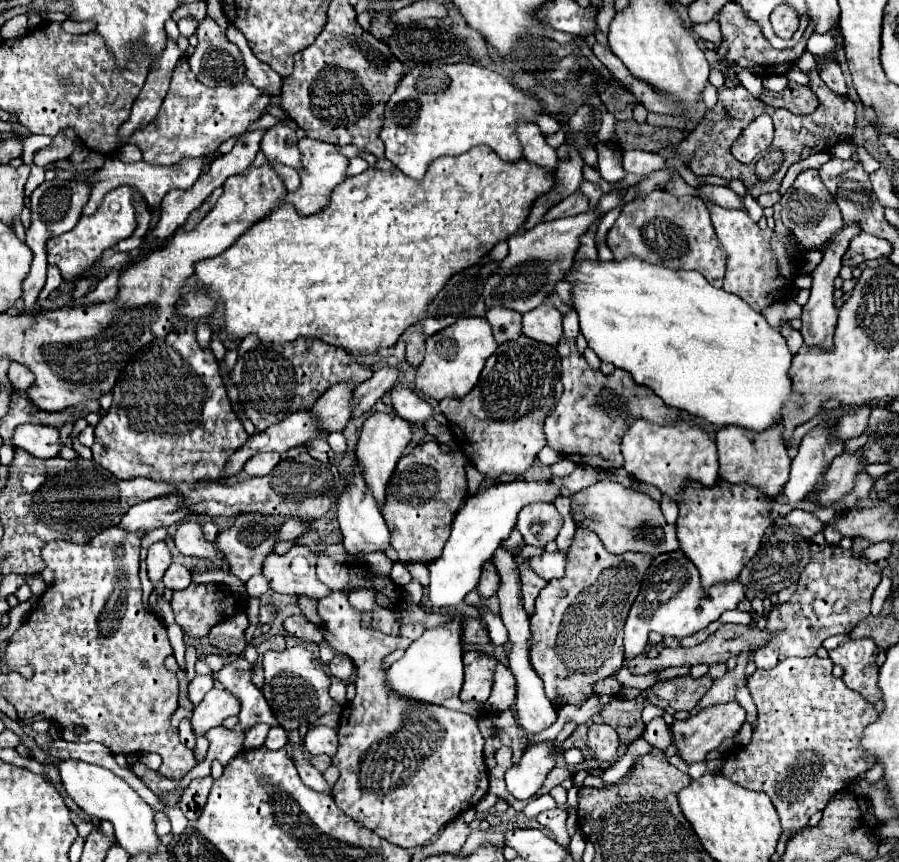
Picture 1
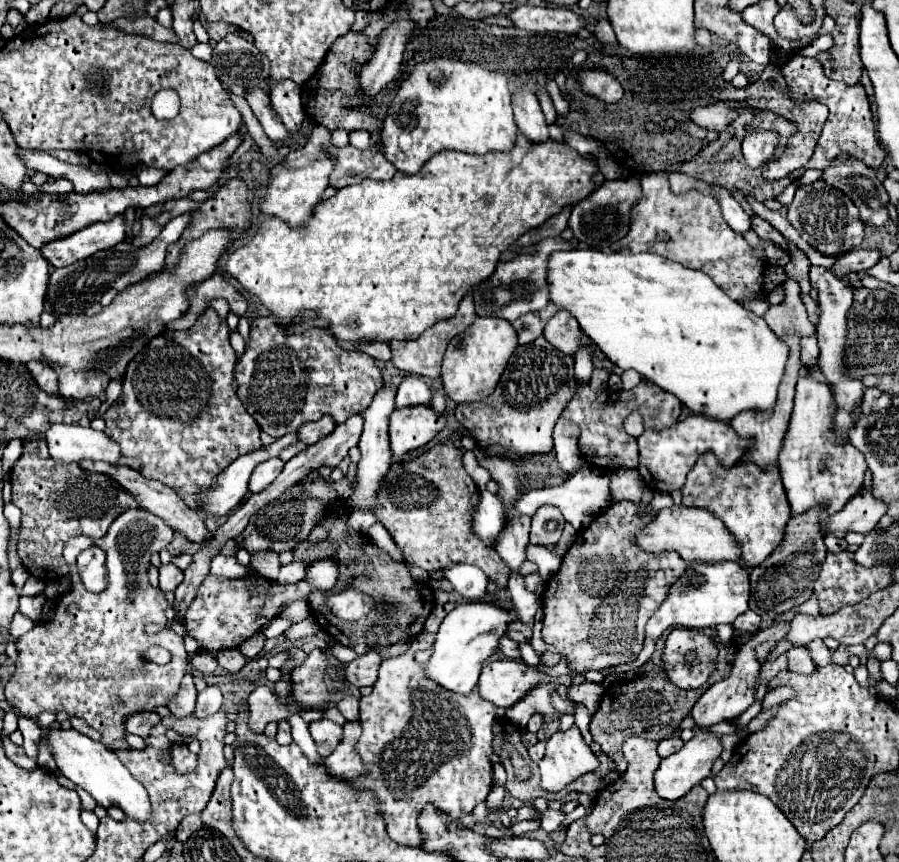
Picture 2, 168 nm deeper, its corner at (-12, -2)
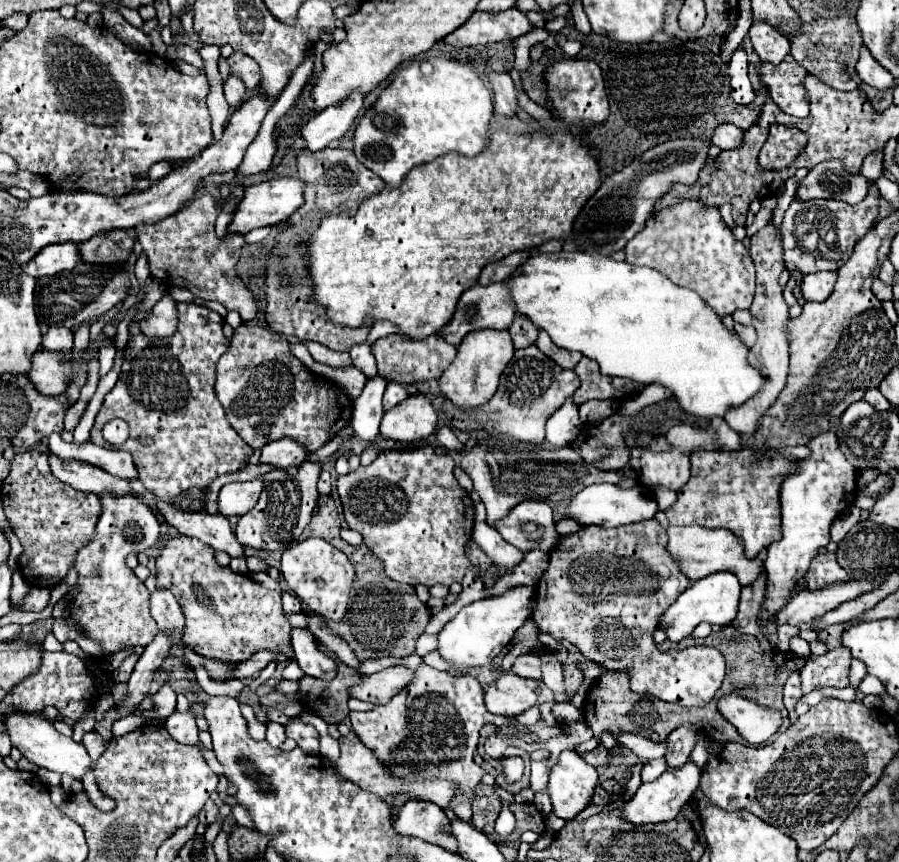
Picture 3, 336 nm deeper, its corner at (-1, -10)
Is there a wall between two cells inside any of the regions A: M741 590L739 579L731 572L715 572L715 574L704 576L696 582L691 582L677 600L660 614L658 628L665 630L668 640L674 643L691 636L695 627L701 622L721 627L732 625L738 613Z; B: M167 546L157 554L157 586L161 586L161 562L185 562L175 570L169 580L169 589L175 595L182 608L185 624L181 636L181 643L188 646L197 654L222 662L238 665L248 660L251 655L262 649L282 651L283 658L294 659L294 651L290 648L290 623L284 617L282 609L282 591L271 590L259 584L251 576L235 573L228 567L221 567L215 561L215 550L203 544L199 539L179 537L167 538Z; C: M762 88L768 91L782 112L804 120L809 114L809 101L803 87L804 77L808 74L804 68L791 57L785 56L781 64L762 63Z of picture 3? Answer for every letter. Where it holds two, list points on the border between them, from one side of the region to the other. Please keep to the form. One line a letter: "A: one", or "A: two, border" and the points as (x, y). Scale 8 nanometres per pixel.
A: one
B: one
C: one

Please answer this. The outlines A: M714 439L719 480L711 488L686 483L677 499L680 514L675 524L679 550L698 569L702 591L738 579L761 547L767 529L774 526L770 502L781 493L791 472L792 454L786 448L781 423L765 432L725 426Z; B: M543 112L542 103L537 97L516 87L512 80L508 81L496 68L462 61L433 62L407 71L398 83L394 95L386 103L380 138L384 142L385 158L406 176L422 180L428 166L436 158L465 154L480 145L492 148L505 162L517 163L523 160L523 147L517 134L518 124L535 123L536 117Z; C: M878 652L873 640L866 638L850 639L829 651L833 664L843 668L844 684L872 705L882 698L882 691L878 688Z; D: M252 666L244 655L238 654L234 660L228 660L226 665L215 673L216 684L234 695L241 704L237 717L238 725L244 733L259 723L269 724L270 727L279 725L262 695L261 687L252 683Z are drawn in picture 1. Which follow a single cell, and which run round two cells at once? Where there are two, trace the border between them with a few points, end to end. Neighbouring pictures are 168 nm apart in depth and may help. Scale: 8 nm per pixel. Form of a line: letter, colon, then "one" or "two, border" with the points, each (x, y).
A: two, border (719, 479), (733, 484), (743, 483), (753, 486), (770, 499)
B: one
C: one
D: one

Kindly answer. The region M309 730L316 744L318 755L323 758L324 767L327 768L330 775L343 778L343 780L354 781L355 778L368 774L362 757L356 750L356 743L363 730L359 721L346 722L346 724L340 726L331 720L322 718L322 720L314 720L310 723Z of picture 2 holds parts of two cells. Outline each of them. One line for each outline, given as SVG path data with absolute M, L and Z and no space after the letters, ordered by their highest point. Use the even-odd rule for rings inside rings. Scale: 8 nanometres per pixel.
M322 718L309 724L310 735L316 744L316 750L321 758L325 759L338 747L343 736L343 727L331 720Z
M359 721L346 722L342 727L343 738L340 744L323 759L323 763L330 775L354 781L355 778L368 774L362 757L356 750L356 743L363 729Z

